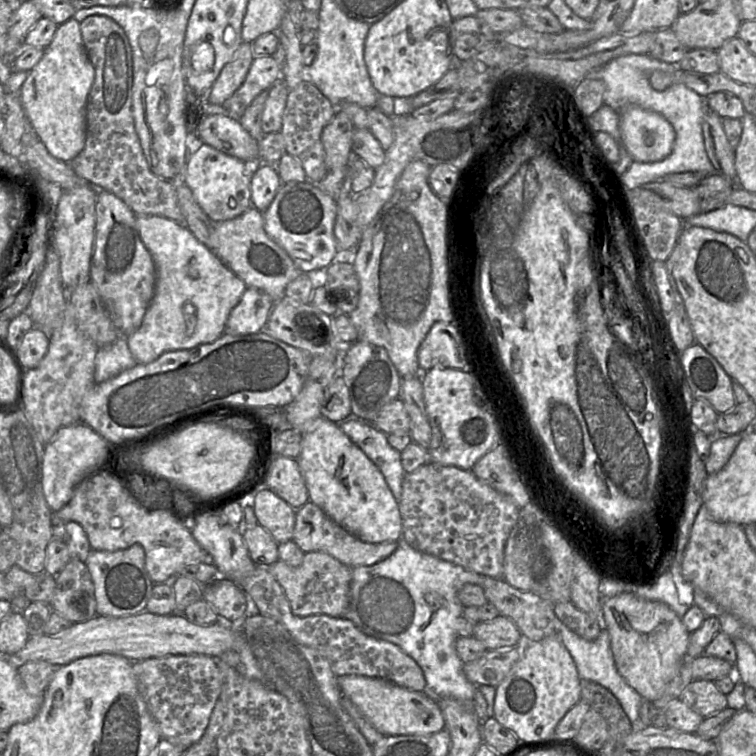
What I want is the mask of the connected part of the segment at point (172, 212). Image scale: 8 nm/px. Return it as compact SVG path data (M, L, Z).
M103 15L88 16L80 23L80 30L84 47L95 70L95 78L87 98L85 146L70 162L71 167L78 176L98 190L109 191L122 199L135 214L163 216L184 223L173 182L156 176L150 170L135 130L132 113L132 49L125 31L113 19Z

